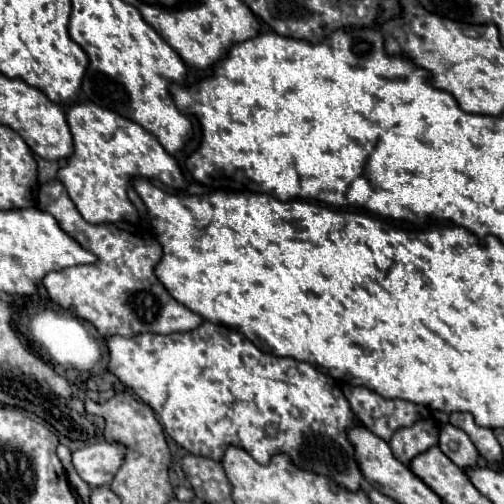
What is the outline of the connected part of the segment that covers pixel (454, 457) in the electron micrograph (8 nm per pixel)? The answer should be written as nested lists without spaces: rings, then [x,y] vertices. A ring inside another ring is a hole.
[[[447,423],[439,433],[439,449],[461,469],[477,465],[479,459],[477,447],[473,445],[473,441],[465,431],[461,431],[451,423]]]

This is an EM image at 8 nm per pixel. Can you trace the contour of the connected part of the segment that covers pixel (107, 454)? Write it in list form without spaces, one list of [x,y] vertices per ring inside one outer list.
[[[99,441],[91,447],[83,447],[81,451],[73,453],[73,465],[83,481],[91,487],[109,485],[125,461],[127,447],[123,443]]]

